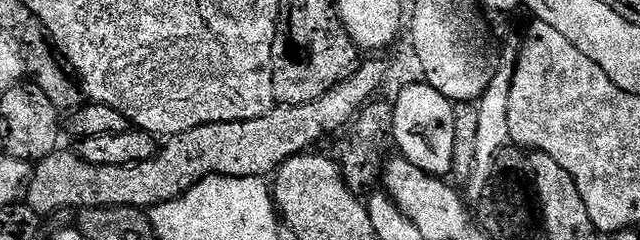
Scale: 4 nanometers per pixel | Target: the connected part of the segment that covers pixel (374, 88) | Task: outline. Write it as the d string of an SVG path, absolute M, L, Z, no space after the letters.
M378 57L359 62L358 69L324 97L304 105L275 105L264 117L231 123L209 123L171 135L148 161L132 165L92 165L73 150L53 151L33 168L25 202L37 215L49 217L53 211L69 207L137 207L149 209L172 201L209 175L266 177L284 161L309 152L313 143L333 131L341 132L354 116L383 90L387 64Z

